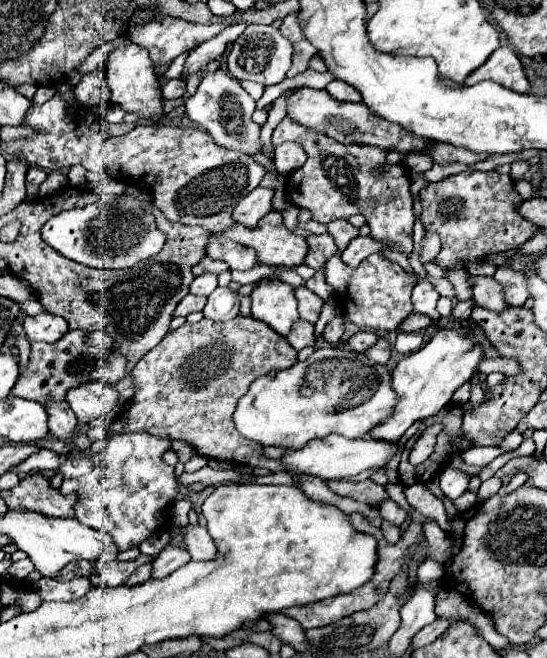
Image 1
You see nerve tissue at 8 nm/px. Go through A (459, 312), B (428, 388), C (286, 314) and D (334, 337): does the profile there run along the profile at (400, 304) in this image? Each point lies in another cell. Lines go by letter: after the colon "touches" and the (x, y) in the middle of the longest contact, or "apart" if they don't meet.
A: apart
B: apart
C: apart
D: touches (342, 314)

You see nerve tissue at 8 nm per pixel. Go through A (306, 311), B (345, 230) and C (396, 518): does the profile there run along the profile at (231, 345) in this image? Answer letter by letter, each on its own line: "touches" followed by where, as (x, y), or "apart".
A: apart
B: apart
C: touches (379, 513)

